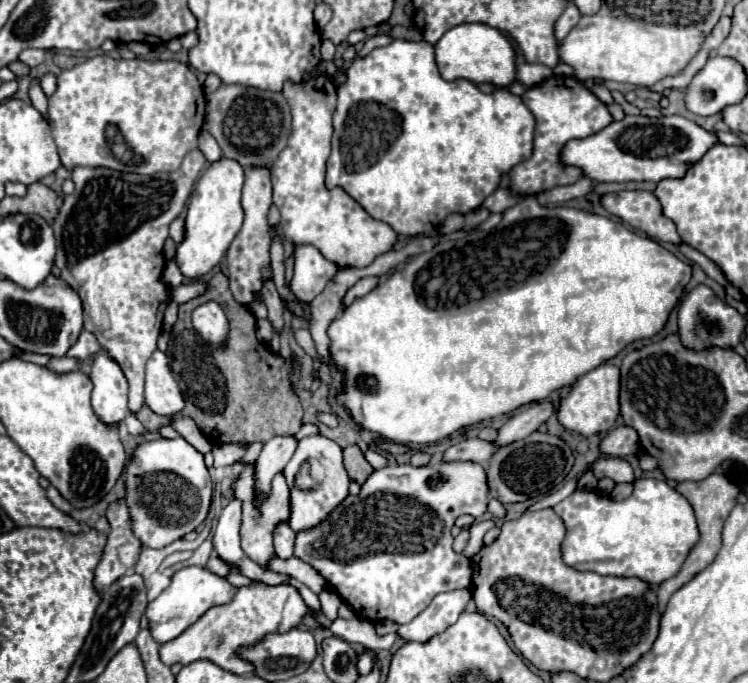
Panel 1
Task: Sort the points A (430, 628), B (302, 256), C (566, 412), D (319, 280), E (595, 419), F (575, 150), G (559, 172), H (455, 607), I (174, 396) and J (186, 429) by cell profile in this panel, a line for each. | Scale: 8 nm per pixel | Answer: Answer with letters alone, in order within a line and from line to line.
A H
B D
C E
F
G
I
J

